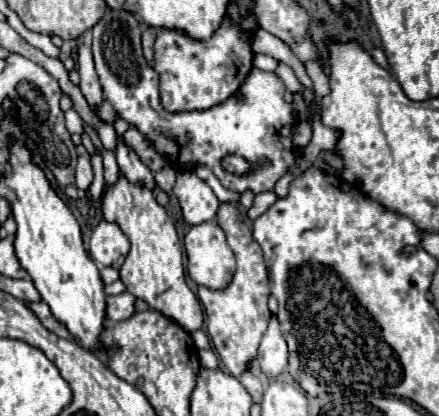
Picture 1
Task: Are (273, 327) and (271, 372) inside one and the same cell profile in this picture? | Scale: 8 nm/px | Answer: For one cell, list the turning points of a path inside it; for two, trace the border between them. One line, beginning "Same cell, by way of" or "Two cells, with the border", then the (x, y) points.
Same cell, by way of (271, 350)

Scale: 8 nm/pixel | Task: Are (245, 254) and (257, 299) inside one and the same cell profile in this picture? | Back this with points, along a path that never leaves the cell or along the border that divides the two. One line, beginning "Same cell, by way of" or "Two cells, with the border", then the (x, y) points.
Same cell, by way of (252, 277)

